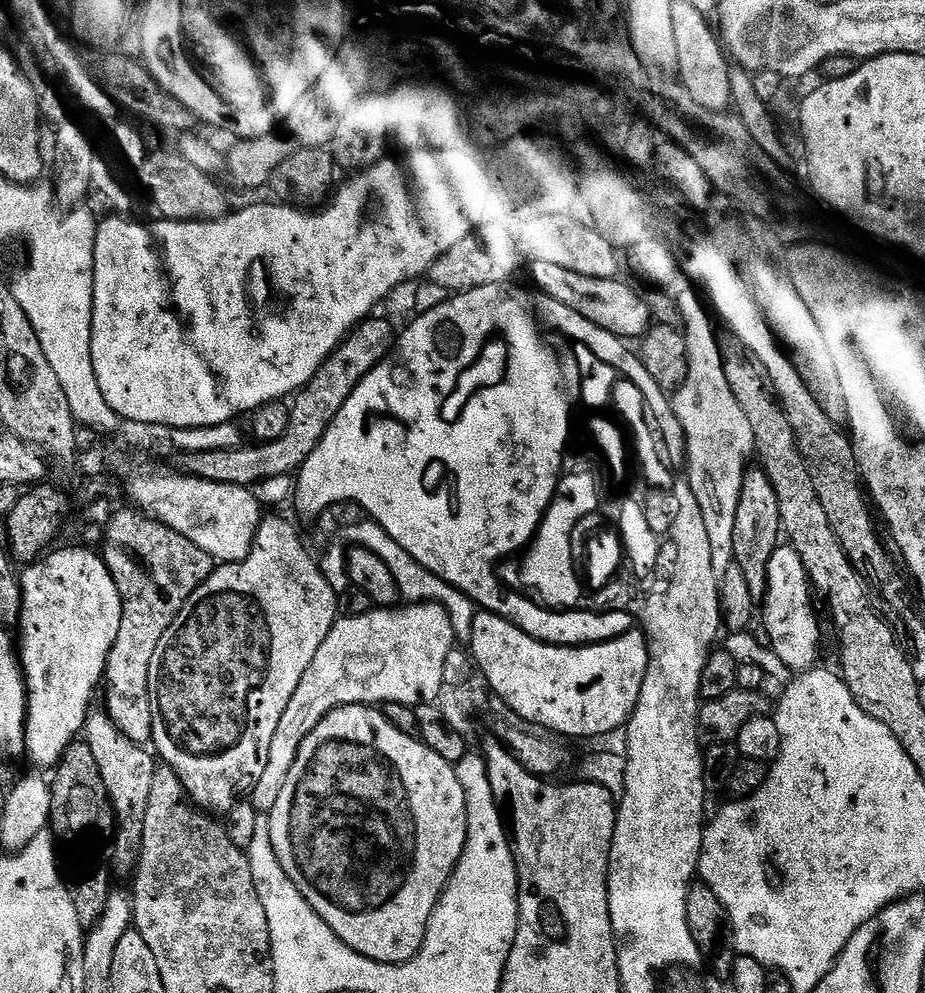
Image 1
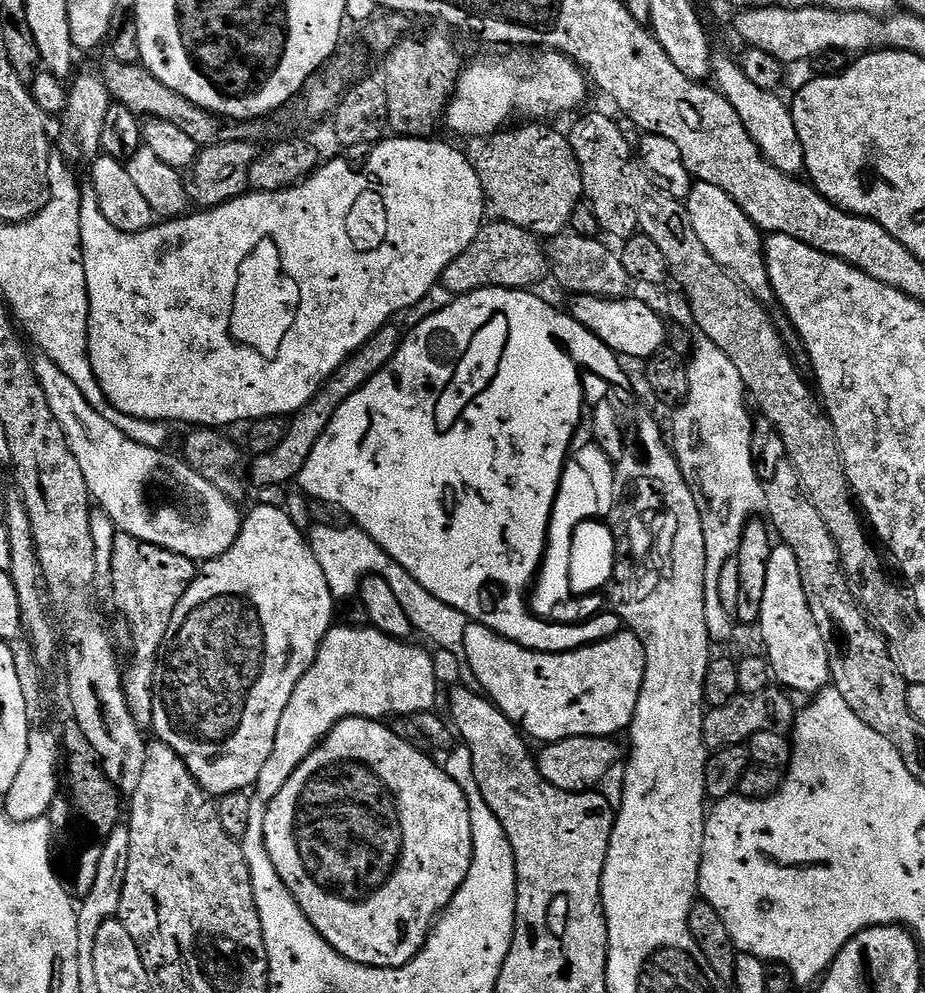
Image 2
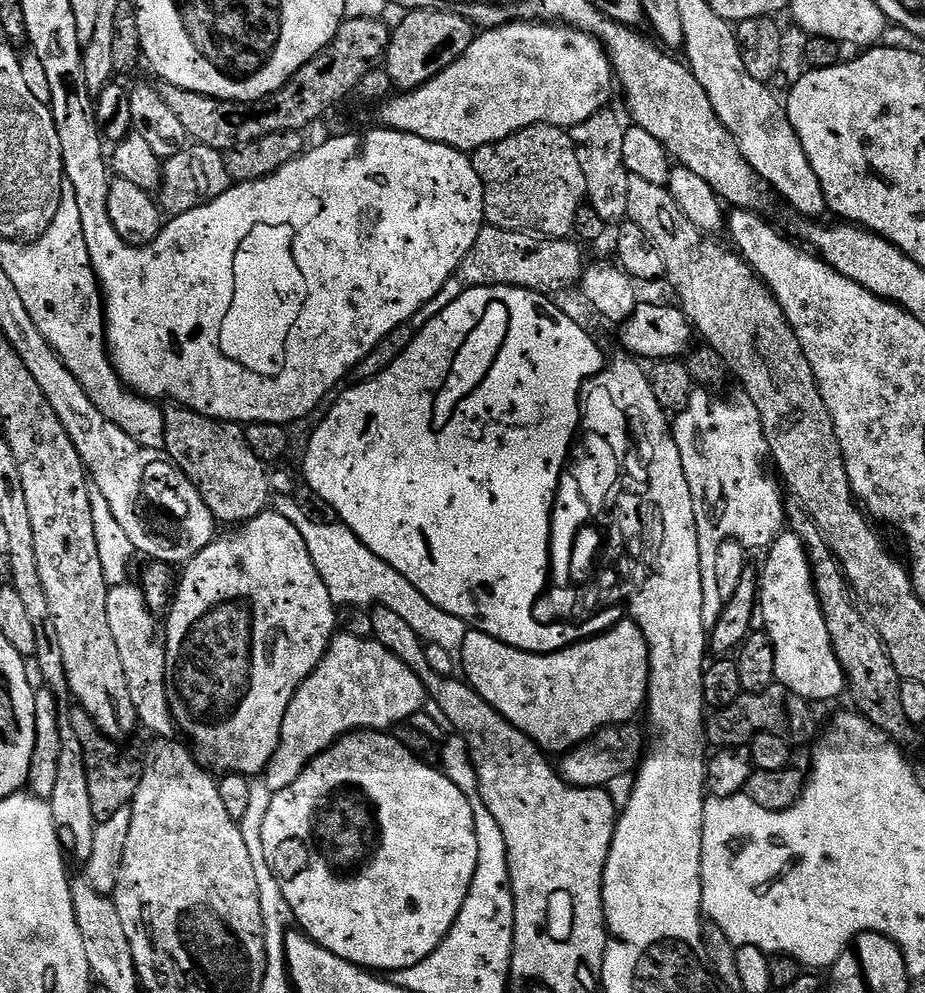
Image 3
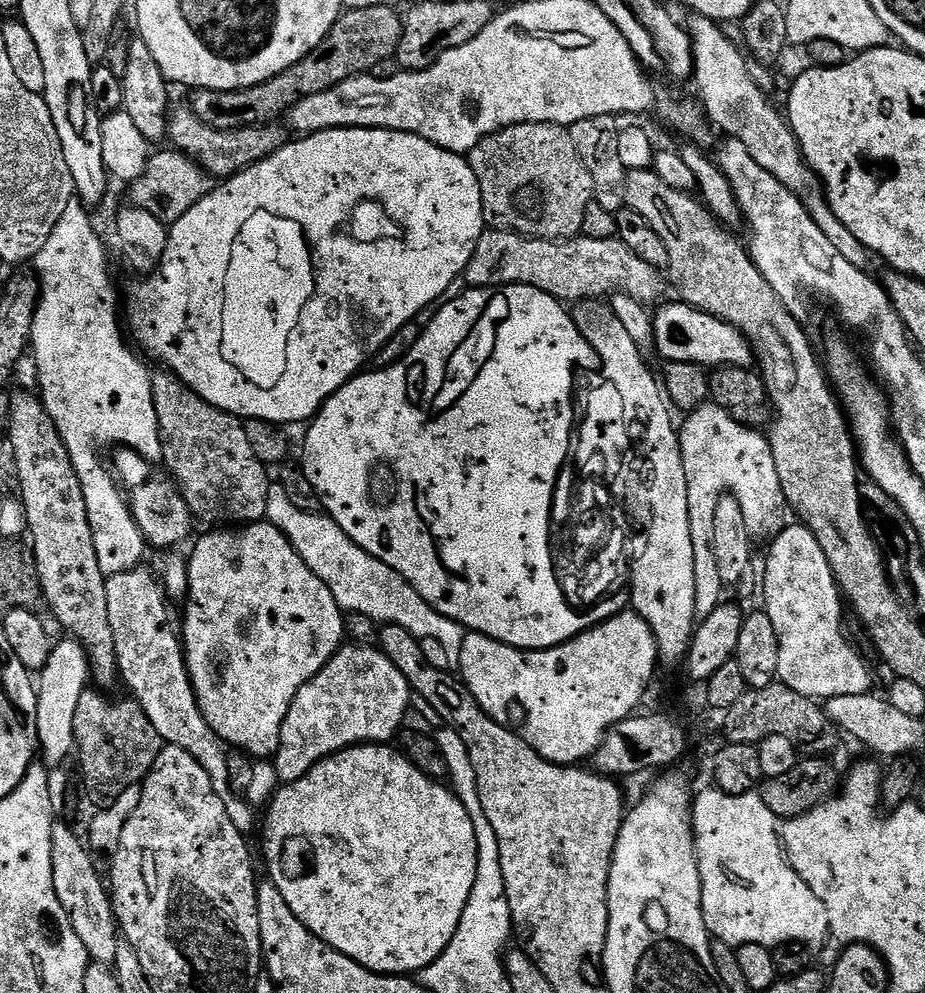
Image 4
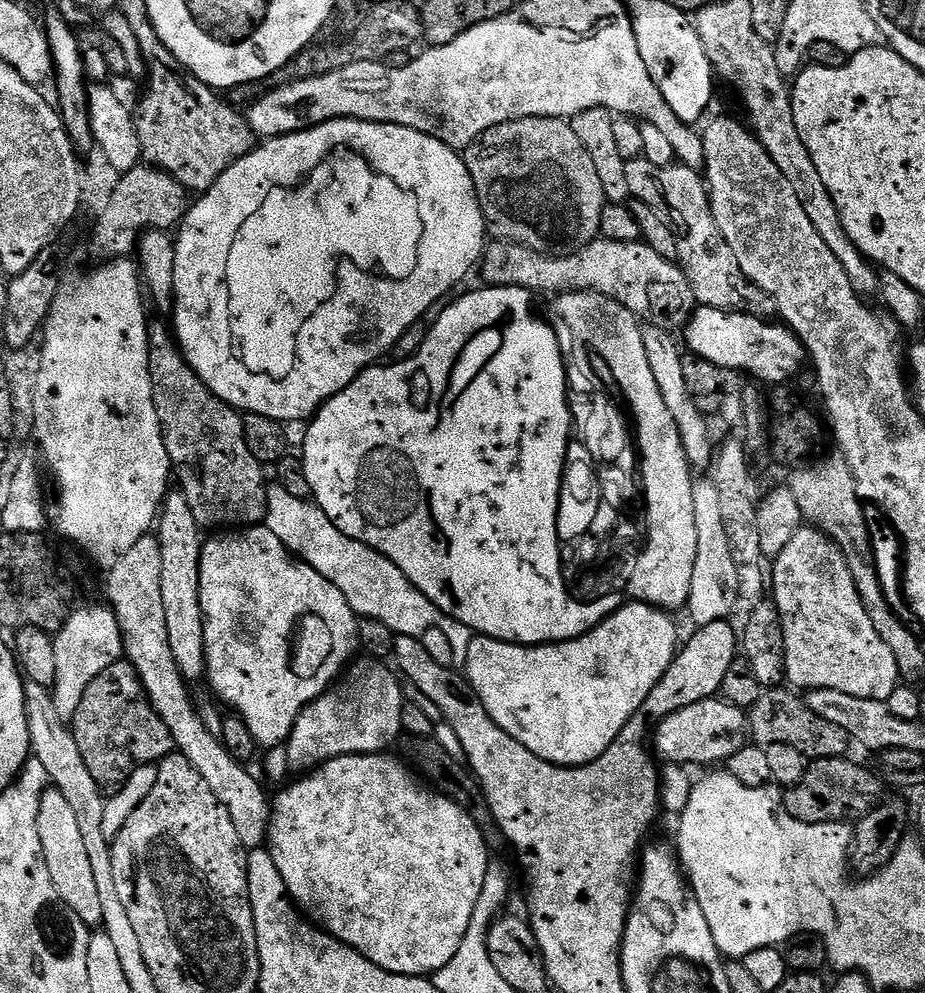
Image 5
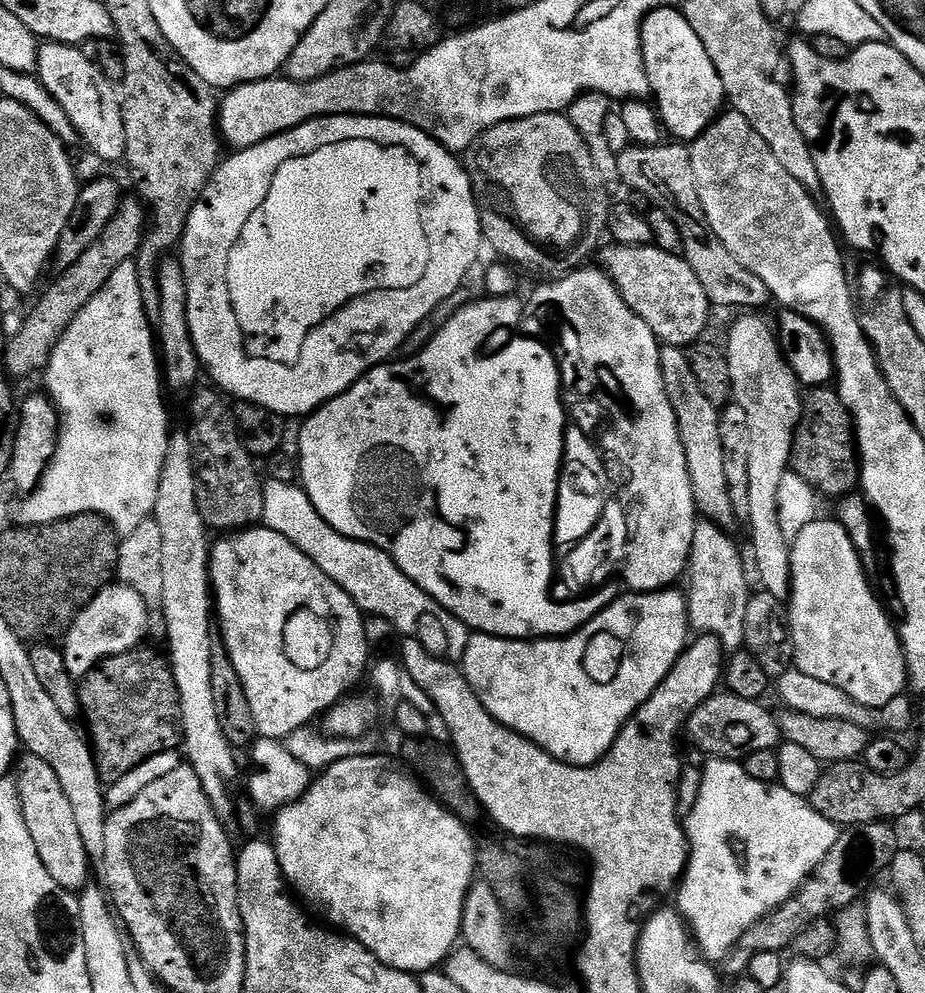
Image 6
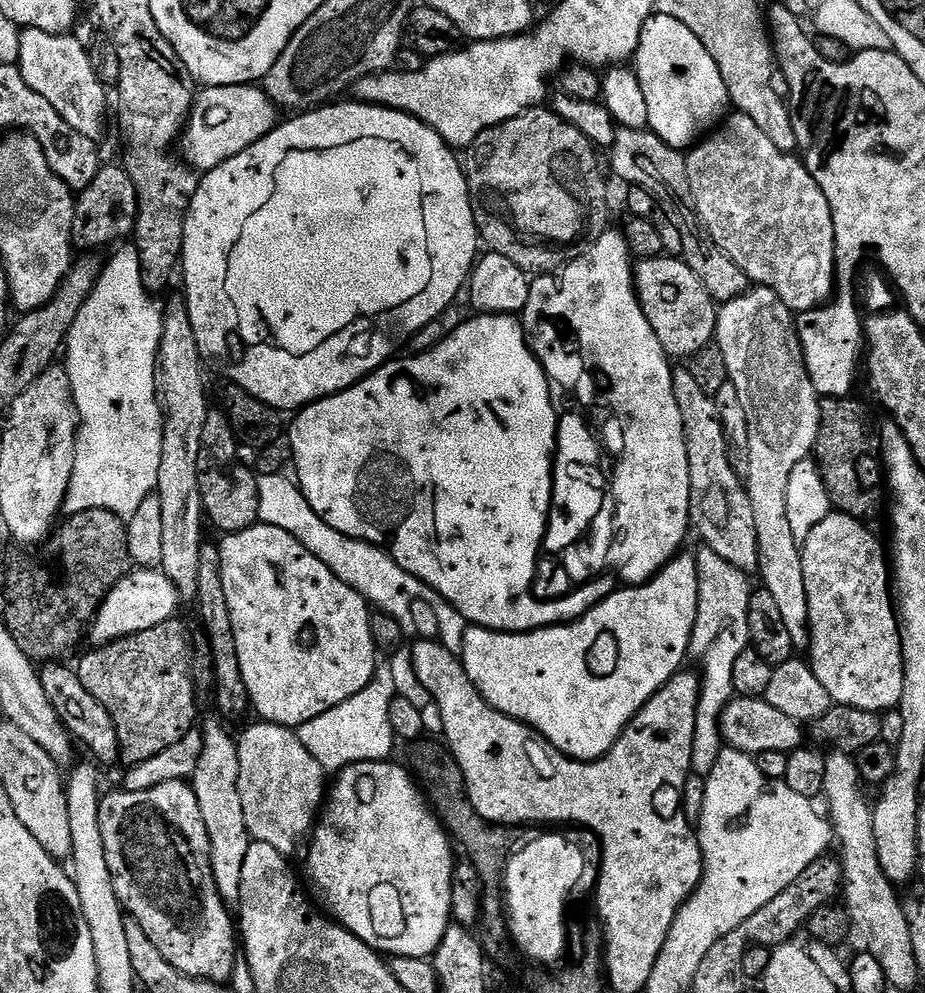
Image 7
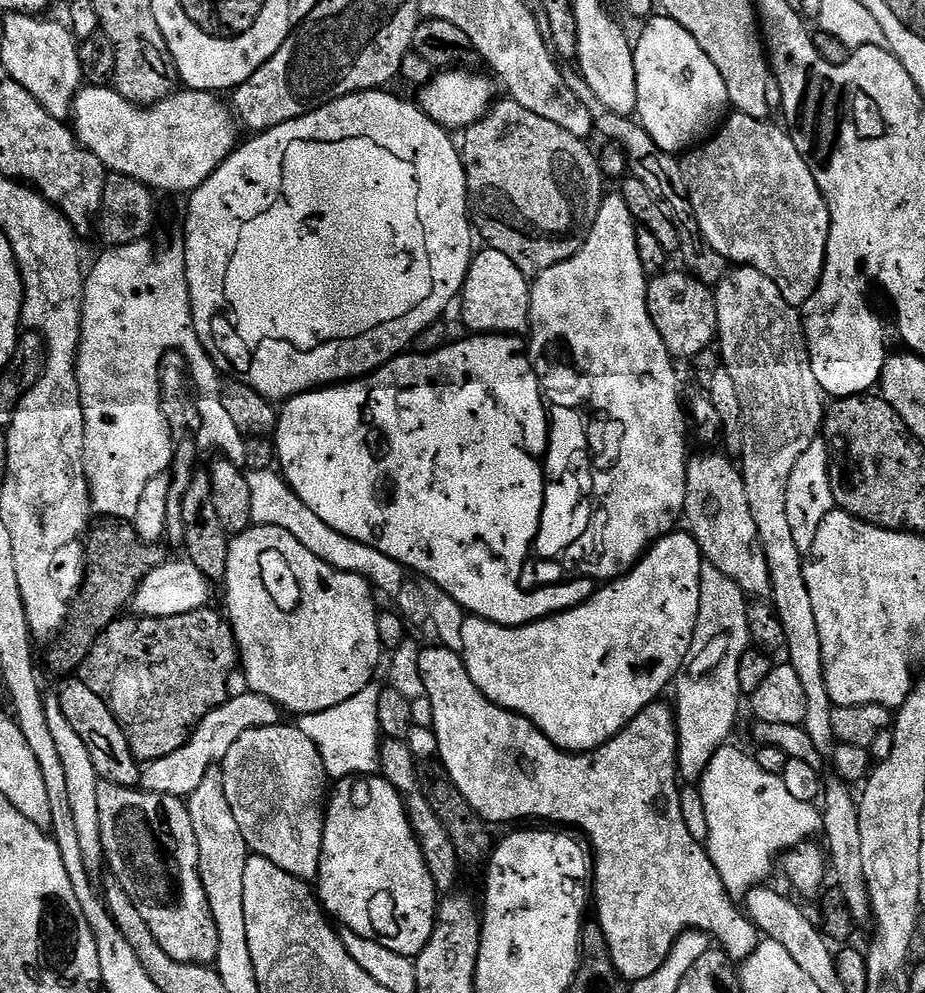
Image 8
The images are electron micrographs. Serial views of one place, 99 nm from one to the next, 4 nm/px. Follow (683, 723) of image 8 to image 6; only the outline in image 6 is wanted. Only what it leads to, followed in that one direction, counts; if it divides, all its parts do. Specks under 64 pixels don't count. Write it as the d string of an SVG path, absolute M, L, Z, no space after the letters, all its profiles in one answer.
M697 521L686 569L686 599L689 625L697 633L718 638L725 650L736 650L744 643L746 606L750 589L748 576L744 573L744 564L736 555L728 535L725 529L714 523Z

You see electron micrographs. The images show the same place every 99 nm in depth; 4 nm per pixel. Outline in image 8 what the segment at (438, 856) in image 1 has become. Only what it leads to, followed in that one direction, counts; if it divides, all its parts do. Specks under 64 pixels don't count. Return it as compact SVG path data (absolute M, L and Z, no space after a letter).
M380 774L341 779L331 789L324 814L318 899L325 913L337 925L344 924L340 926L347 931L378 942L386 946L386 950L394 950L394 954L415 958L426 942L430 942L430 934L436 928L436 895L436 883L428 872L420 844L416 841L401 792Z

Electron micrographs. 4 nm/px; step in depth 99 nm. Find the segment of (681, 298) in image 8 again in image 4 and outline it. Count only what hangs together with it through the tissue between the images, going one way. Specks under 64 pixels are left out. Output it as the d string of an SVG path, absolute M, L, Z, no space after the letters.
M485 231L470 262L464 268L463 279L474 288L500 288L504 284L529 284L558 301L583 302L611 298L617 294L639 300L652 306L655 300L663 301L666 276L661 269L650 266L626 242L599 240L581 235L574 240L536 240L516 232Z

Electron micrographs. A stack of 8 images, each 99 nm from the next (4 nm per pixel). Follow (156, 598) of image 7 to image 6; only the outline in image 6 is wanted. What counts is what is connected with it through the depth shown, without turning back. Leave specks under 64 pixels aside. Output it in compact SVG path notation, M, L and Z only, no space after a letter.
M113 582L107 588L102 589L86 607L81 608L80 613L74 618L70 630L64 635L62 651L66 670L72 676L72 679L79 682L106 658L139 649L141 647L140 639L148 632L148 611L150 611L149 603L135 590L121 582Z

